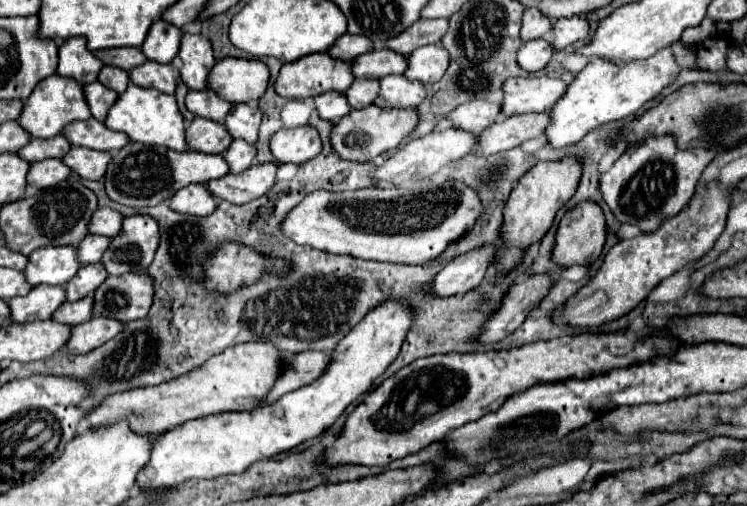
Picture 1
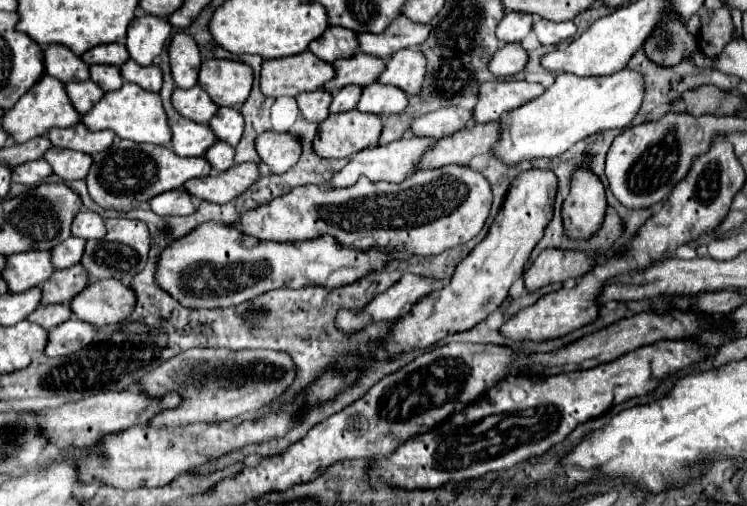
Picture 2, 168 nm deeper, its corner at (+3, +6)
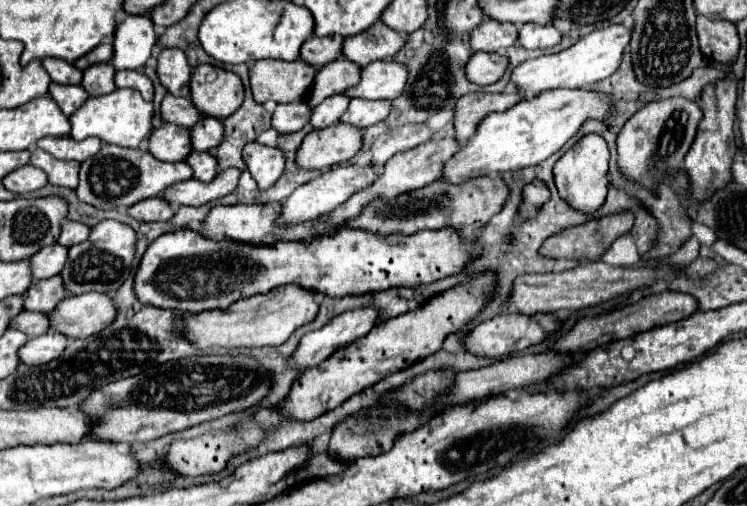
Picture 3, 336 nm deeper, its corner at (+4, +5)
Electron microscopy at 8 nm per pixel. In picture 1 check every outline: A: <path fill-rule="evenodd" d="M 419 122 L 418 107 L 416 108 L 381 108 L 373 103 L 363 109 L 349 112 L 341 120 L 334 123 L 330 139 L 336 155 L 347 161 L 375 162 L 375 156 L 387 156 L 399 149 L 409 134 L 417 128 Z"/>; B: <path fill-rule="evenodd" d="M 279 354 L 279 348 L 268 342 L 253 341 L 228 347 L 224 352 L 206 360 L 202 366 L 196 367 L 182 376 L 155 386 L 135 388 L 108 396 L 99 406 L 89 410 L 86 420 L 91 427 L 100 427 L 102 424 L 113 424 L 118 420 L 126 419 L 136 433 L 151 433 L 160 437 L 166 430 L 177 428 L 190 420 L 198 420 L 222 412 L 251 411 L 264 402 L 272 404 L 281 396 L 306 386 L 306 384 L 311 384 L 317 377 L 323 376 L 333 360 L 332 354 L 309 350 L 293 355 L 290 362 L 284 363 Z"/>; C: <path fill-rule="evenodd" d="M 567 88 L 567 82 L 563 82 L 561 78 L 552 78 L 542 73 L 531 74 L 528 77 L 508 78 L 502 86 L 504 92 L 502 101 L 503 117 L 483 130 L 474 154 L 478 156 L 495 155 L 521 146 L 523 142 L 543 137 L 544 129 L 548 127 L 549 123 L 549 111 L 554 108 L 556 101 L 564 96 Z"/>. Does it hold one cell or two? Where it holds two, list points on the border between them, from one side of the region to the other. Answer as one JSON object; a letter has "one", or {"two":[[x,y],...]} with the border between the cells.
{"A":"one","B":{"two":[[284,363],[277,379],[266,394],[265,401]]},"C":{"two":[[548,112],[546,110],[531,111],[503,116]]}}

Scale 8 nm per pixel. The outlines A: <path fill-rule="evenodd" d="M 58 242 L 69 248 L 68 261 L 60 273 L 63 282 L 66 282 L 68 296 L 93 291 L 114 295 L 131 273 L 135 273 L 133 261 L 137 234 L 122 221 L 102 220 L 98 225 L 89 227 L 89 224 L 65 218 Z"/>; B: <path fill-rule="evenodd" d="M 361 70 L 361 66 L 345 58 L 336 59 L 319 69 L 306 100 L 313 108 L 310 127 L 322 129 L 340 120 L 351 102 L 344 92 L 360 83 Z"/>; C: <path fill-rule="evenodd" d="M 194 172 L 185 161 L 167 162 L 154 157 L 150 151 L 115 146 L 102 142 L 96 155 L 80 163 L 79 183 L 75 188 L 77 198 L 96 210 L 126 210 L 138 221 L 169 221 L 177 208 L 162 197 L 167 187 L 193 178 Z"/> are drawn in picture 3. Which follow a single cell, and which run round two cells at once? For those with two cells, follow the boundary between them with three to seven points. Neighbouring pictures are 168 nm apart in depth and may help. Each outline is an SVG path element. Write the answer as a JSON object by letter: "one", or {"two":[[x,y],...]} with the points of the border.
{"A":{"two":[[92,227],[88,238],[69,248]]},"B":{"two":[[343,94],[331,94],[314,108]]},"C":{"two":[[161,196],[145,198],[136,202],[127,211]]}}

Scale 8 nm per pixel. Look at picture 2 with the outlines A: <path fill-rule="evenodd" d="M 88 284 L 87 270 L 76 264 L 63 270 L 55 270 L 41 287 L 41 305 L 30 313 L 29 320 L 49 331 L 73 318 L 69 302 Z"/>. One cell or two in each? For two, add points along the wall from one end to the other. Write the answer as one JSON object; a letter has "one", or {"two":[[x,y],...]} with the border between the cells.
{"A":{"two":[[68,303],[54,303],[41,305]]}}

